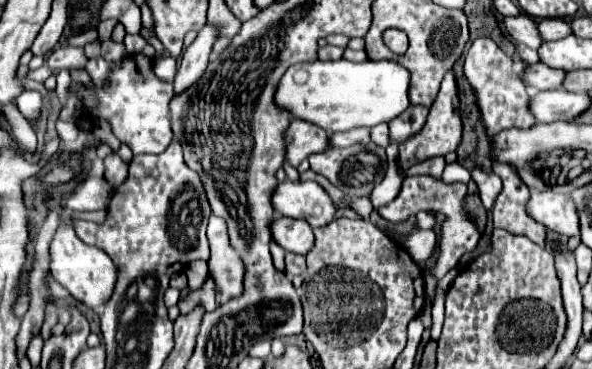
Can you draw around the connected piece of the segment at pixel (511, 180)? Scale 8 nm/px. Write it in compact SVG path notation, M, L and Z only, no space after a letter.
M495 165L493 171L503 181L503 191L499 193L495 207L493 207L495 227L503 227L515 235L525 235L533 239L533 243L537 243L539 247L545 247L547 229L525 213L525 203L529 199L529 187L521 183L517 173L509 165Z

